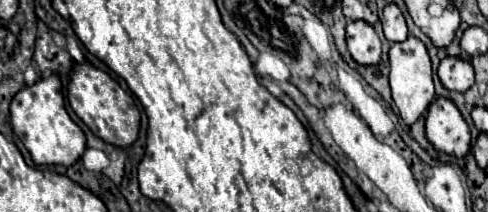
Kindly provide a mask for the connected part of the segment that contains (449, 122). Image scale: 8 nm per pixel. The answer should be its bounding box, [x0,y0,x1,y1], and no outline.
[425,98,471,158]

